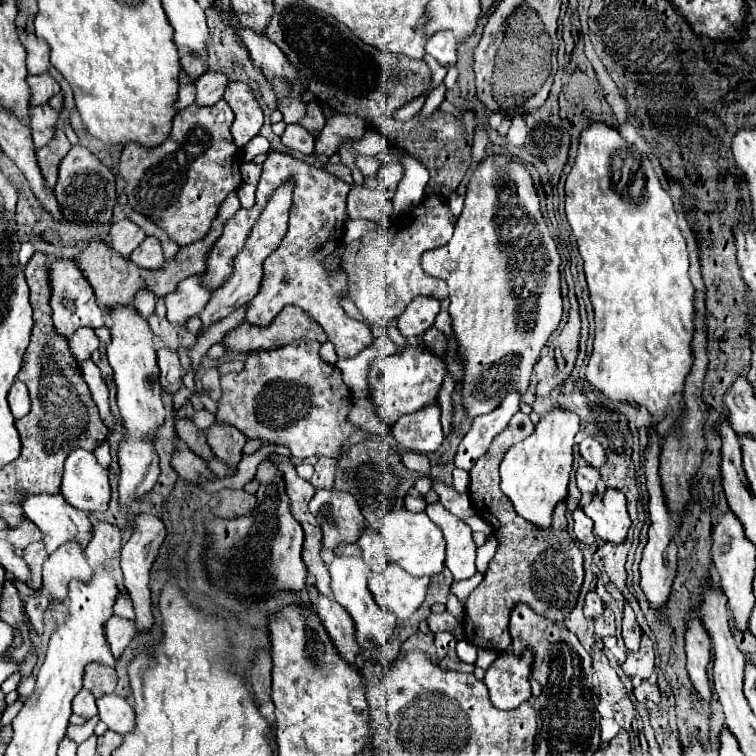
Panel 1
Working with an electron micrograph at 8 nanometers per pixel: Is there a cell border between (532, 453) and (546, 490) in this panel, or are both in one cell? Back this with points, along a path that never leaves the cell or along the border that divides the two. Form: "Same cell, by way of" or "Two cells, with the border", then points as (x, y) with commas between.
Same cell, by way of (547, 490)

